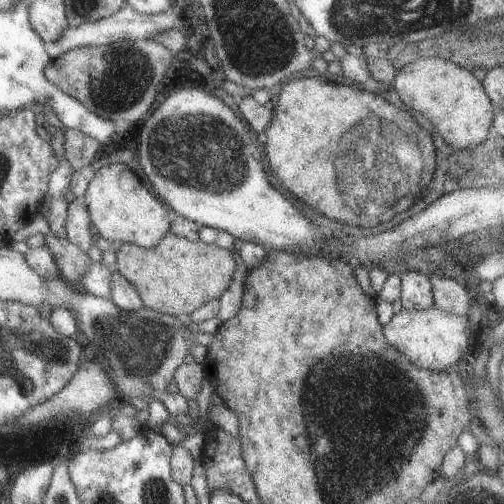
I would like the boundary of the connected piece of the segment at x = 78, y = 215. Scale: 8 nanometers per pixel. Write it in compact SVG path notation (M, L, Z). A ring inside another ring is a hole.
M77 197L68 203L65 236L83 251L87 251L96 242L90 222L91 218L87 206L83 202L83 197Z

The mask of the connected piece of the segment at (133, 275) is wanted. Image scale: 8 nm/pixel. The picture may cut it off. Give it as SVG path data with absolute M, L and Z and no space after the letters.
M168 234L150 248L122 243L115 255L117 272L137 290L143 306L177 318L188 316L211 300L218 300L230 286L237 269L234 251L206 244L200 239L191 241Z

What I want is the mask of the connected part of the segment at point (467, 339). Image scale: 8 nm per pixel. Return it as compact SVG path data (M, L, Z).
M432 306L427 309L404 309L383 326L386 342L401 352L418 368L443 371L454 369L472 345L475 329L468 317L453 315Z

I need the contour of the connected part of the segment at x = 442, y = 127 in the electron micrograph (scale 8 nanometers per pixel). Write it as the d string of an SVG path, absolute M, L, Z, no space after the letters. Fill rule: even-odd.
M420 57L397 70L390 84L400 100L408 108L426 116L432 122L435 133L454 150L473 149L489 137L495 108L483 82L472 71L440 57Z

